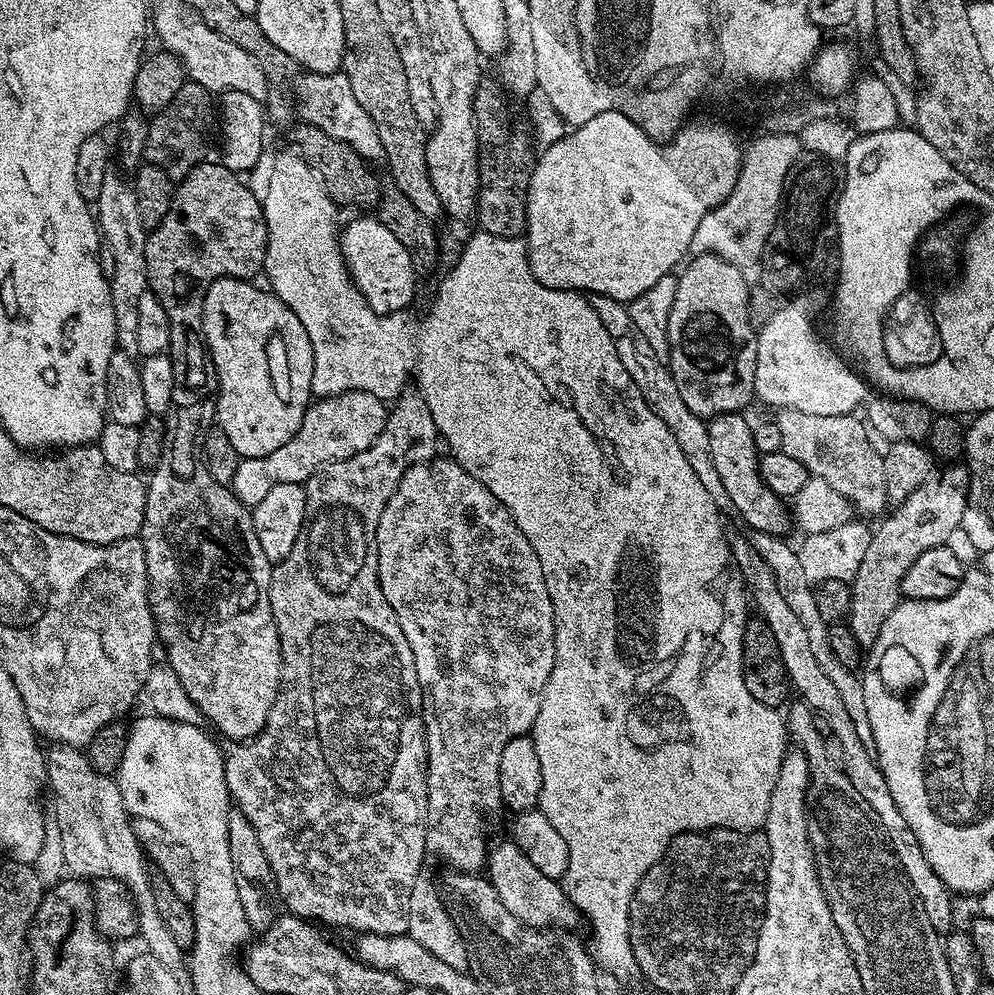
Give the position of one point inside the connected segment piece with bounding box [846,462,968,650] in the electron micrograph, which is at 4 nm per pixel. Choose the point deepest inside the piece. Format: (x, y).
(935, 511)

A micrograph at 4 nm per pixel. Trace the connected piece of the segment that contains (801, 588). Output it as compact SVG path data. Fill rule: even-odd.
M752 532L750 536L752 545L757 554L762 558L762 562L766 562L766 566L770 566L770 570L774 574L774 582L777 583L778 590L781 591L782 598L786 600L790 610L794 610L795 617L798 622L802 622L802 627L806 629L808 641L814 654L814 659L818 662L818 666L822 666L822 671L826 674L826 678L830 678L830 683L836 687L837 693L850 718L854 722L854 730L858 730L858 738L862 738L862 742L868 749L874 749L874 734L870 730L870 717L866 714L866 694L864 693L864 681L859 675L856 676L832 653L832 644L828 641L828 630L830 624L823 620L818 610L818 604L814 598L814 588L806 578L806 574L802 572L802 565L799 562L799 554L795 547L787 544L787 539L777 538L766 534L765 532Z

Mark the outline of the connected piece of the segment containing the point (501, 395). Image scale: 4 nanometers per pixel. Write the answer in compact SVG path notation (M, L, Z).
M289 151L280 152L273 158L272 169L268 172L268 189L265 190L264 196L262 192L264 221L266 222L266 230L268 231L268 240L264 246L264 267L262 272L263 275L268 275L267 287L282 303L290 306L290 310L294 310L294 314L298 314L298 322L302 322L302 330L306 330L306 338L310 338L310 346L314 350L313 393L320 398L337 396L343 392L369 392L381 398L395 398L405 391L406 385L404 383L408 380L408 371L416 364L417 386L415 385L415 387L418 389L419 395L423 396L426 406L430 410L439 439L443 443L444 440L448 443L448 448L452 451L449 452L451 459L458 461L475 480L482 482L482 486L486 486L496 495L498 502L504 504L504 509L514 517L517 526L522 530L522 534L526 534L530 546L534 546L534 554L538 554L538 562L542 562L542 578L546 582L546 590L550 594L550 602L554 610L554 626L556 627L554 630L554 650L556 651L556 661L554 662L554 670L550 670L550 678L546 682L544 693L542 694L542 706L538 706L538 718L534 718L534 726L530 733L534 742L534 750L538 750L538 762L542 762L542 790L540 791L538 811L546 814L550 826L554 826L554 830L558 830L558 834L562 834L562 838L566 838L566 842L568 843L570 860L562 877L562 887L564 893L570 898L572 905L575 906L576 911L580 913L581 917L586 921L586 924L588 920L589 926L592 927L590 951L593 961L603 971L605 968L612 976L628 976L631 972L635 973L637 971L634 954L630 950L630 942L628 941L628 913L632 907L632 895L634 894L634 890L640 885L640 879L656 865L657 860L662 858L665 847L670 843L672 837L677 836L678 833L703 832L717 826L727 826L735 830L763 829L764 819L770 810L770 794L776 785L778 770L782 766L782 758L786 751L785 717L777 709L766 707L753 692L746 690L746 682L744 681L744 625L746 623L746 617L749 615L747 612L750 600L746 595L746 585L741 580L740 573L734 567L732 549L726 536L724 540L724 528L720 525L720 516L722 516L721 509L714 506L714 498L710 498L710 494L702 487L702 482L699 481L698 477L694 474L694 470L691 469L690 462L686 462L686 454L682 454L681 448L678 447L678 442L674 442L674 434L670 434L666 422L662 422L662 418L658 418L658 414L654 414L654 410L650 410L650 406L642 398L638 386L634 386L630 374L626 374L626 366L622 366L622 362L620 361L620 348L618 347L617 341L613 340L612 335L606 330L606 326L602 326L602 318L598 318L591 299L587 295L578 292L554 290L553 288L549 288L548 285L538 282L534 278L534 274L529 273L528 246L520 236L499 236L498 234L490 234L489 232L476 230L473 231L473 236L471 233L467 237L466 243L459 249L459 252L461 252L460 257L456 260L456 265L449 270L448 277L436 288L436 297L433 298L432 305L429 306L428 313L424 316L424 332L417 334L415 344L412 341L412 328L408 325L407 315L404 312L390 312L387 314L376 312L364 300L364 295L361 294L350 279L349 273L346 271L344 258L340 254L338 224L336 228L335 222L332 221L332 215L338 211L337 205L328 196L325 183L316 175L314 169L295 151Z

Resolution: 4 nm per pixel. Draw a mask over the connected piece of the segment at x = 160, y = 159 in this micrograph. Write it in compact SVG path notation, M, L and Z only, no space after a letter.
M185 82L174 94L166 107L151 117L147 125L148 133L144 143L143 159L166 170L173 182L184 179L197 164L205 159L204 151L208 148L208 123L214 120L214 96L200 84Z

